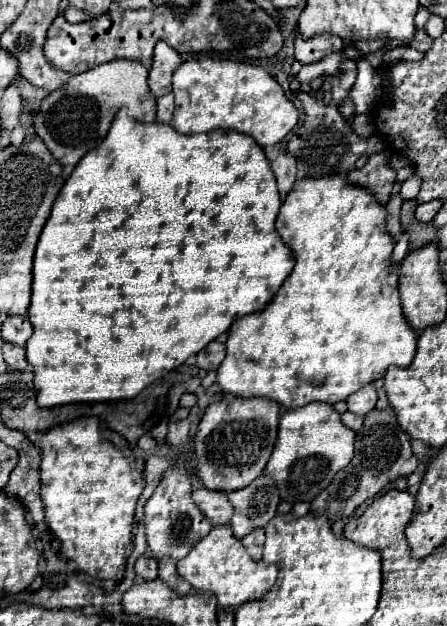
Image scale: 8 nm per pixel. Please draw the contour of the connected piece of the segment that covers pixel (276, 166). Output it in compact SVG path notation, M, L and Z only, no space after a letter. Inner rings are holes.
M280 154L274 162L272 162L272 170L276 174L276 182L278 182L278 190L282 200L286 198L286 194L290 192L290 188L296 184L296 160L292 154Z

